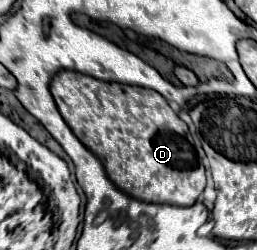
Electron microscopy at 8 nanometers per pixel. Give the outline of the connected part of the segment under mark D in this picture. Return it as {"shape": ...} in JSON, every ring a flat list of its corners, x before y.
{"shape":[[59,71,51,81,51,95,75,137,99,157,107,177,129,197,191,207,203,193,205,167,197,161,191,133,159,93]]}

